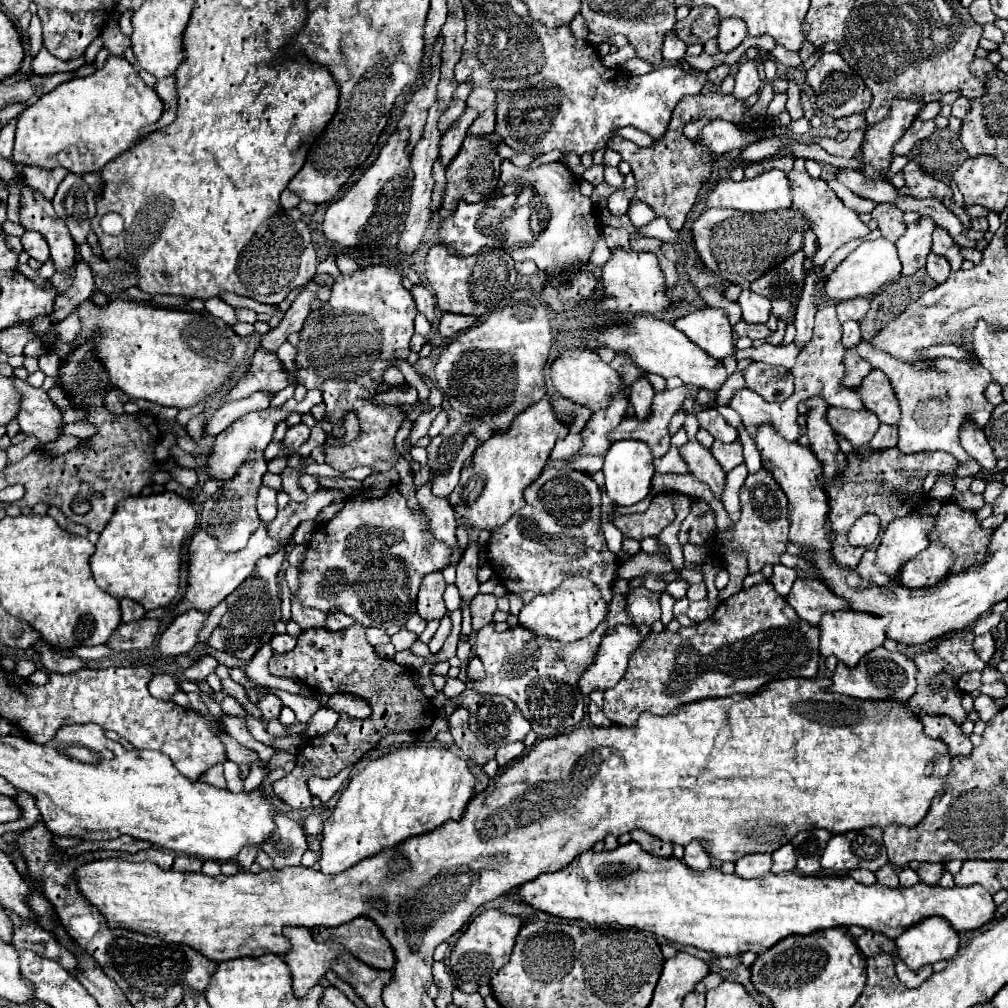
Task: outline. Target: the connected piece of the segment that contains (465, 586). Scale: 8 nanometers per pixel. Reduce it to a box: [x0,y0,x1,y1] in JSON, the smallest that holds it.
[456,542,479,634]

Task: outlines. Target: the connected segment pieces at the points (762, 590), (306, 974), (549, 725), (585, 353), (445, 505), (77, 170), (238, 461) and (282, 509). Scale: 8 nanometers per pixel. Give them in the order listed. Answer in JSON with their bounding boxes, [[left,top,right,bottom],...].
[[603,580,819,726],[283,928,343,998],[473,588,631,738],[551,350,629,412],[417,484,461,562],[13,56,163,176],[205,390,323,480],[269,488,343,546]]

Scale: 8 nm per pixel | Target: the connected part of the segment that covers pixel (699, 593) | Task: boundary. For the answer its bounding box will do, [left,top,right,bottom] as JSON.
[687,582,707,602]

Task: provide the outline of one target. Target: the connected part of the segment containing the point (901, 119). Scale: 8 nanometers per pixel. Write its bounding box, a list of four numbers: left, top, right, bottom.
[861,100,923,178]

